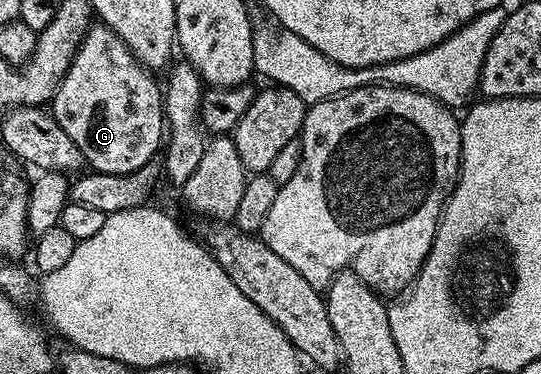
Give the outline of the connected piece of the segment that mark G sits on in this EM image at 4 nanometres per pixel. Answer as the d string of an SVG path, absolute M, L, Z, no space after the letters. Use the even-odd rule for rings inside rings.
M104 24L90 25L77 46L75 56L65 77L57 86L51 99L51 113L59 128L75 140L86 163L99 174L130 174L154 161L153 154L162 149L163 131L167 123L163 113L163 90L154 75L140 66L135 56L119 40L117 33Z

